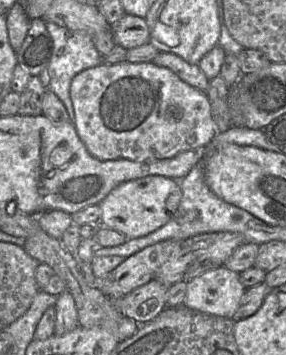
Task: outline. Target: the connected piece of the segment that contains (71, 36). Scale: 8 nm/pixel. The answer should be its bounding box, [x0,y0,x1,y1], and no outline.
[46,22,103,124]

